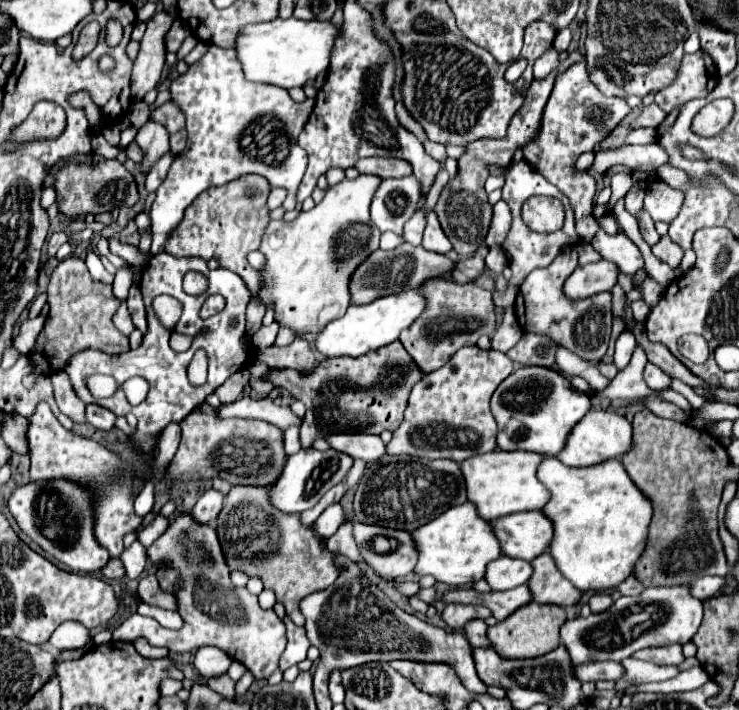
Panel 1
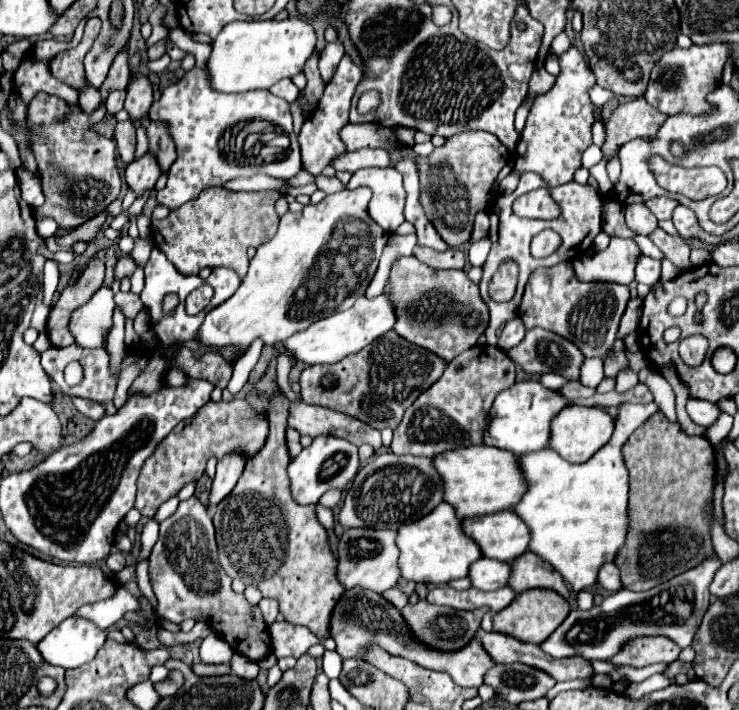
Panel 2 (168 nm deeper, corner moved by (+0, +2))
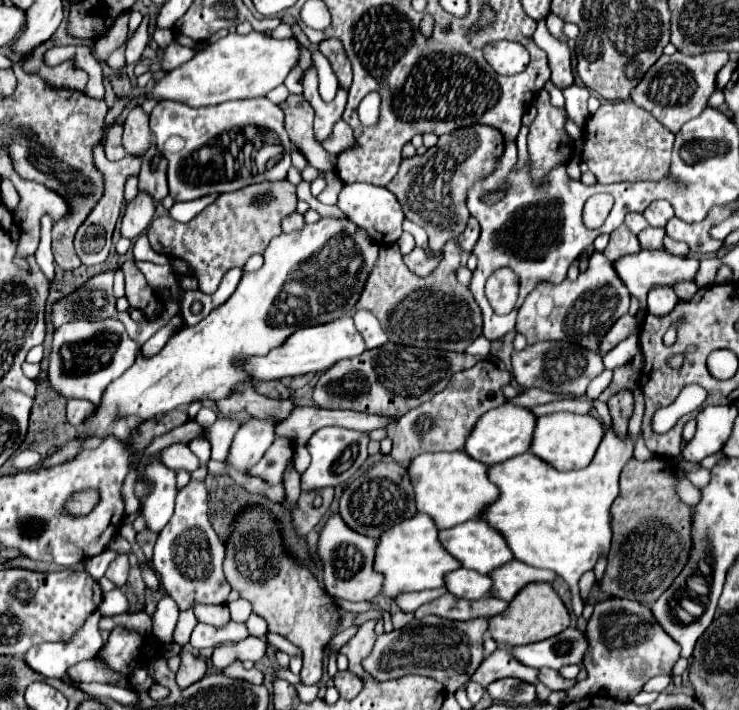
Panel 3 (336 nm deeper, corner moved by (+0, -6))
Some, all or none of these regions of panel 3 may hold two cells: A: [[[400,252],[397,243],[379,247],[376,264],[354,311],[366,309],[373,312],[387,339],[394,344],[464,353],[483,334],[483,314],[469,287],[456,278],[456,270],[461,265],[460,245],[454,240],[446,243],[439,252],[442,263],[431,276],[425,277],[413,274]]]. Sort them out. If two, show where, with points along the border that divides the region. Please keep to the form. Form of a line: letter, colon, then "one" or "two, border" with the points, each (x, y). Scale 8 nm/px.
A: one

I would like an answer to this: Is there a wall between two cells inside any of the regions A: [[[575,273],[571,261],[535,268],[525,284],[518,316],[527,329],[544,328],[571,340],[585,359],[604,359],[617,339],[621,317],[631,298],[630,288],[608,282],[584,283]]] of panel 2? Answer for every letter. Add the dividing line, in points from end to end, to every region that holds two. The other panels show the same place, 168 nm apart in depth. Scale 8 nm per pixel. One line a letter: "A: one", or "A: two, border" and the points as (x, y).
A: one

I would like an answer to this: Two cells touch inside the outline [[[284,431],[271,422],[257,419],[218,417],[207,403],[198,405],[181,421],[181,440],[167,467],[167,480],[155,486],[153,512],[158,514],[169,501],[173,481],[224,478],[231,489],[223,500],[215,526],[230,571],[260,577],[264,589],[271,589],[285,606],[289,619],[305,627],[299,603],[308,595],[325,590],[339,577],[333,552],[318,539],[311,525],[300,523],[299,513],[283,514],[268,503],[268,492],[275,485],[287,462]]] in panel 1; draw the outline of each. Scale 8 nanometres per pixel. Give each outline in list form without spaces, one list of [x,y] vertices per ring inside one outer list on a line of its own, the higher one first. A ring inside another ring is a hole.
[[[207,403],[198,405],[181,421],[181,440],[167,467],[167,480],[155,486],[153,512],[158,514],[169,501],[169,488],[173,481],[191,481],[224,478],[231,487],[275,485],[287,462],[284,450],[284,431],[271,422],[257,419],[218,417],[217,410]]]
[[[234,486],[223,500],[215,526],[230,571],[260,577],[264,589],[271,589],[285,606],[289,619],[305,627],[299,603],[308,595],[325,590],[339,577],[333,552],[318,539],[311,525],[300,523],[299,513],[283,514],[268,503],[271,487]]]

